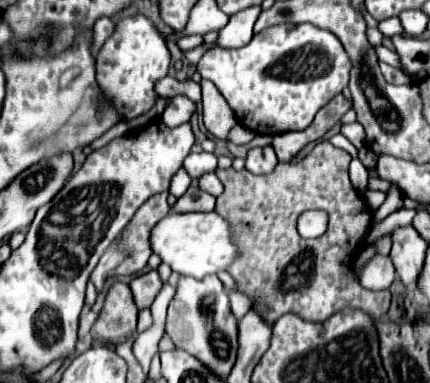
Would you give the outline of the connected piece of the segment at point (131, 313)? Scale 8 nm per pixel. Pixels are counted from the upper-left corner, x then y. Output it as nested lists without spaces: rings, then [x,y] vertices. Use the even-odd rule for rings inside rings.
[[[114,282],[106,294],[104,308],[90,334],[94,340],[100,340],[104,344],[120,344],[124,338],[136,334],[136,318],[138,308],[132,300],[130,286],[124,282]]]

